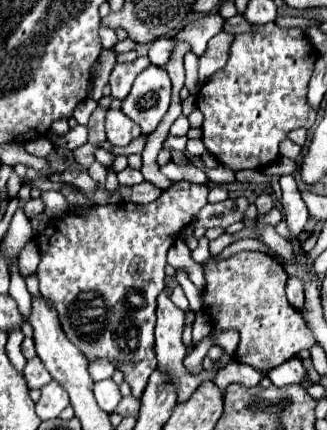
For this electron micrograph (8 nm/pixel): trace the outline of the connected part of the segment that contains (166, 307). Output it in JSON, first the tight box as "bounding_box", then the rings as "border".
{"bounding_box":[156,293,232,401],"border":[[[160,293],[158,295],[158,307],[156,307],[156,359],[158,359],[158,369],[168,375],[168,379],[172,381],[172,385],[176,387],[176,395],[178,395],[178,401],[186,401],[190,397],[190,393],[194,393],[194,389],[204,381],[214,379],[218,369],[222,369],[224,365],[230,363],[232,357],[228,355],[222,355],[217,361],[215,366],[210,370],[203,370],[199,376],[190,375],[184,365],[182,365],[182,359],[186,357],[186,345],[182,343],[182,331],[184,331],[184,323],[186,323],[186,313],[180,311],[168,297],[168,293]]]}

